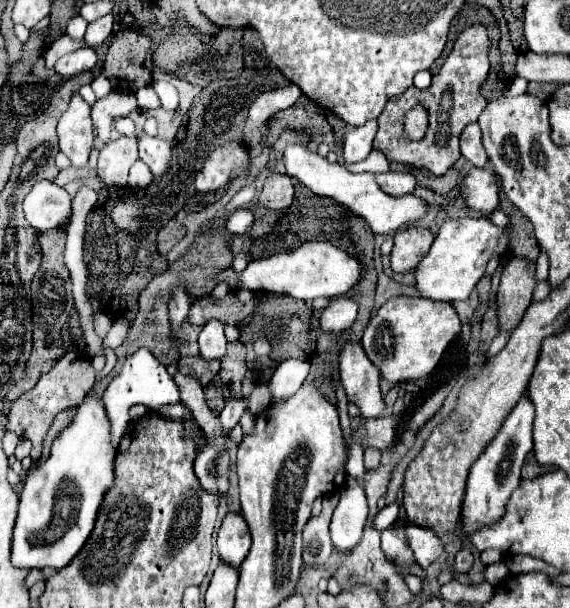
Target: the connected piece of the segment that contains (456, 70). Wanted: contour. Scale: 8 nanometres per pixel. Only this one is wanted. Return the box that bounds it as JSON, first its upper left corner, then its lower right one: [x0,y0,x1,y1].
[373,24,489,176]

